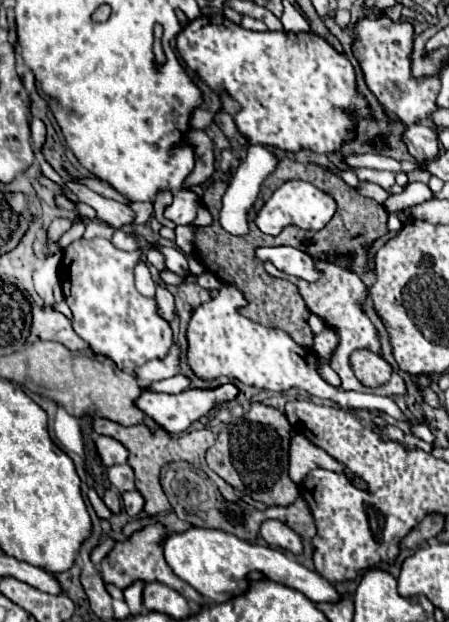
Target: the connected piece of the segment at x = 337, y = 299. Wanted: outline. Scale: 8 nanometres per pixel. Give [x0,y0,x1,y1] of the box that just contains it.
[266,263,406,395]

